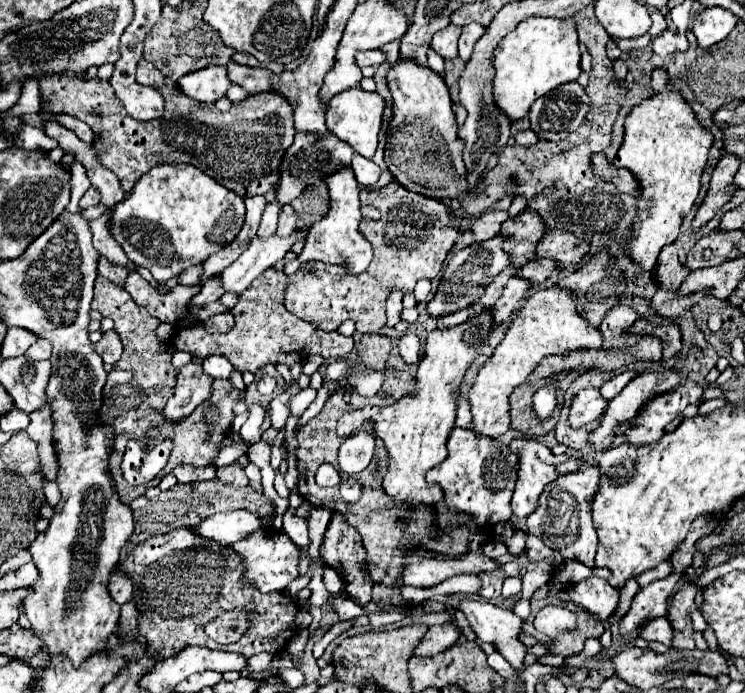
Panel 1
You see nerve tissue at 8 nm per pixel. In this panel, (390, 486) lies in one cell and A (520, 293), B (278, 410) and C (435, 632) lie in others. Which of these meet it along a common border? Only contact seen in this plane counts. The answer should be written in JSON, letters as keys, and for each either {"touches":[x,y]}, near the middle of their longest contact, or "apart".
{"A":{"touches":[491,318]},"B":"apart","C":"apart"}

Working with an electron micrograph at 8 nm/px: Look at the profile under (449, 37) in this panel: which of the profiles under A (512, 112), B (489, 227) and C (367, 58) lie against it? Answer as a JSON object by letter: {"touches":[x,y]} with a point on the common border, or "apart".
{"A":"apart","B":"apart","C":"apart"}

